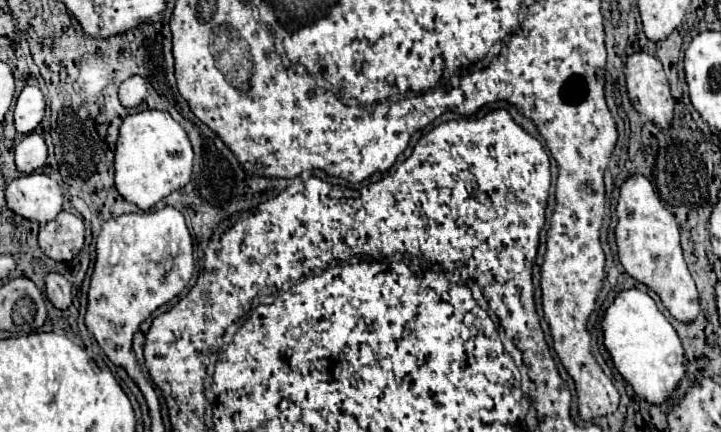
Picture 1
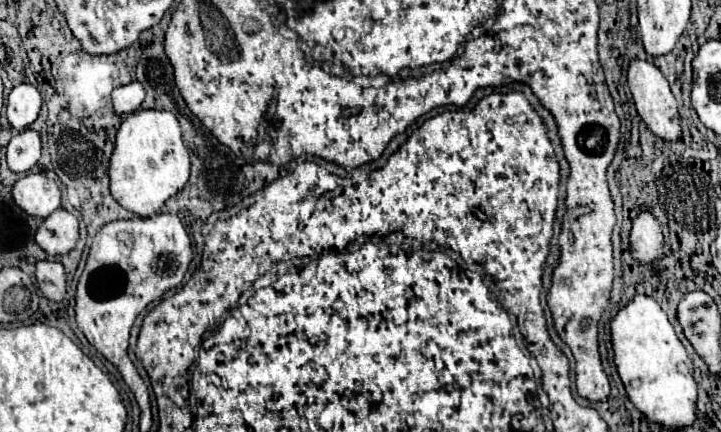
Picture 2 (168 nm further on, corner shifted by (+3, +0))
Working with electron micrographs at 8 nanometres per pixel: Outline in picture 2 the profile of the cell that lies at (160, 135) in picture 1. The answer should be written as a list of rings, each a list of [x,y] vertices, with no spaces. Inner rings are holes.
[[[134,111],[132,115],[128,115],[116,133],[114,153],[110,157],[107,171],[110,193],[124,209],[140,217],[154,215],[166,203],[166,199],[176,195],[188,183],[190,176],[190,155],[182,141],[178,119],[168,111]]]

